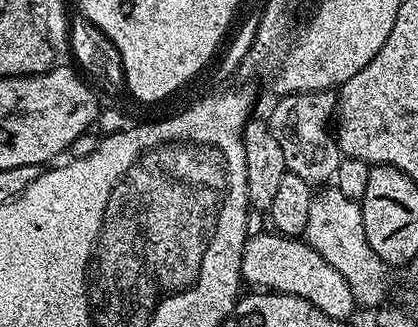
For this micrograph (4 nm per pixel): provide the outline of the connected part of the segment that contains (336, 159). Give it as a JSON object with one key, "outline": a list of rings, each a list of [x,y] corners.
{"outline":[[[330,91],[285,94],[278,99],[280,101],[266,119],[275,139],[282,146],[288,172],[311,185],[324,185],[333,180],[342,158],[331,129],[336,98]]]}

